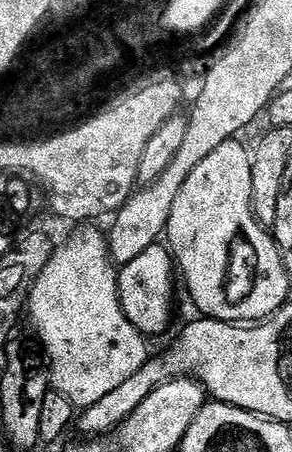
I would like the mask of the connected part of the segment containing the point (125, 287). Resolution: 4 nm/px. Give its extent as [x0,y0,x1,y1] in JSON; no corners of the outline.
[118,245,176,337]

